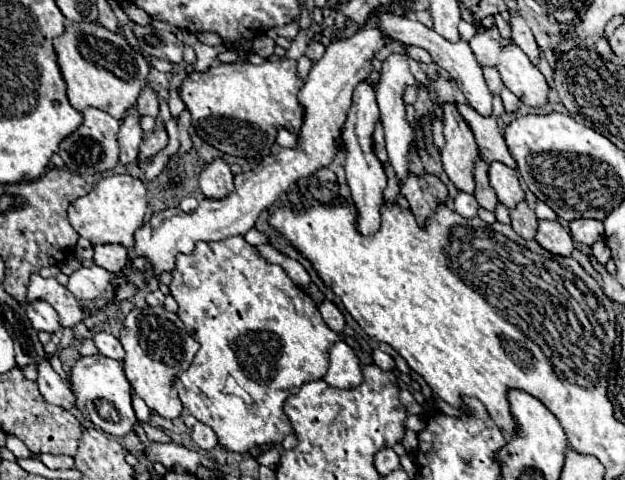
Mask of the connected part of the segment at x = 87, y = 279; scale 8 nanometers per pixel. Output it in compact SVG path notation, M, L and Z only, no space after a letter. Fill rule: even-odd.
M81 266L77 272L73 272L69 276L67 288L75 294L75 298L111 298L113 296L113 288L109 284L109 280L113 278L113 274L109 274L107 270L97 270L97 266L85 268Z

